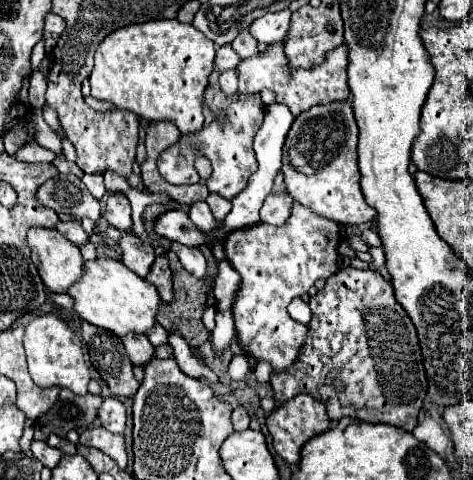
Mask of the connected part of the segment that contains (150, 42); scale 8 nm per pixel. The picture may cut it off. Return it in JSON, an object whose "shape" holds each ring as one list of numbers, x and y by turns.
{"shape":[[151,20,143,24,131,24,111,32,95,52,95,66,89,76,91,96,97,100,109,100,121,110,131,110,139,118,149,122,169,120,181,134,199,132,203,126,203,92,209,84,209,74,215,68,215,44,201,36,191,24,179,20]]}

